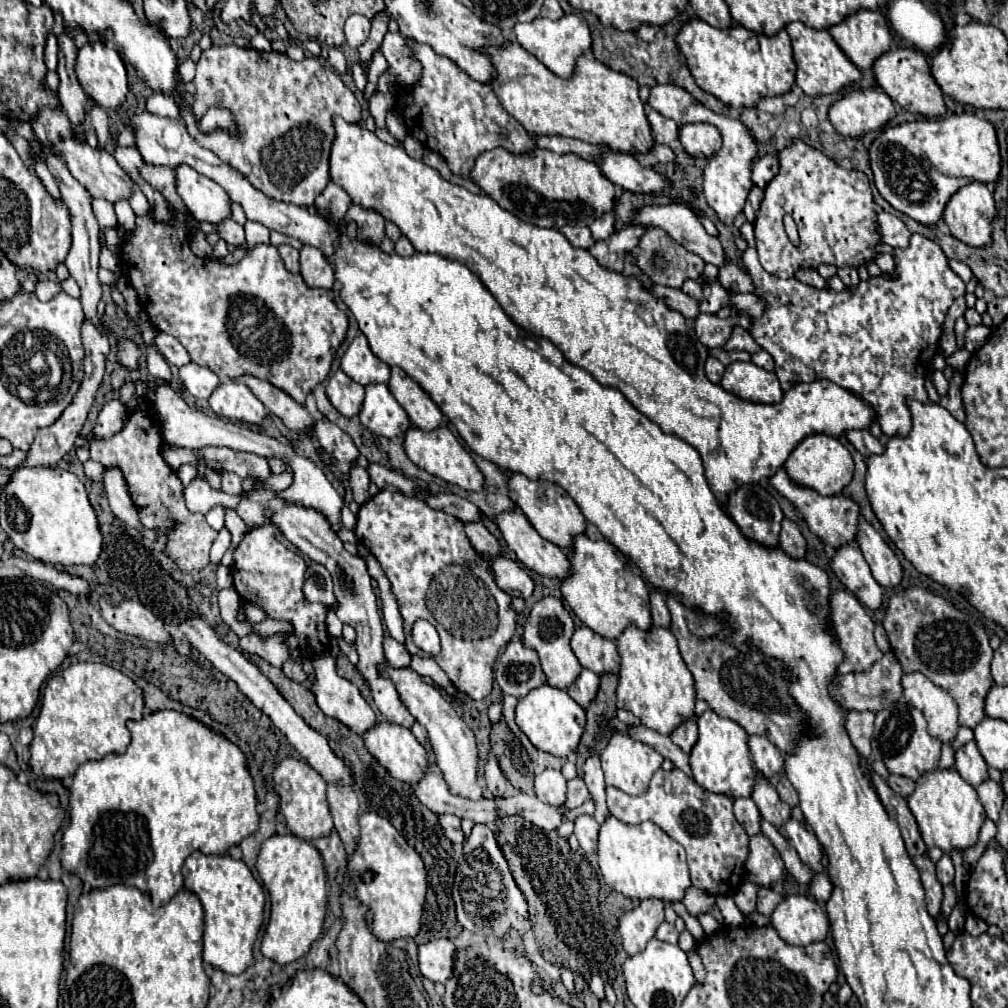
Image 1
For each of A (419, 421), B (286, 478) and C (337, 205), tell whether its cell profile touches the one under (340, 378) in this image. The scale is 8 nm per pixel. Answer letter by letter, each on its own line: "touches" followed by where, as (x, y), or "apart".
A: apart
B: apart
C: apart

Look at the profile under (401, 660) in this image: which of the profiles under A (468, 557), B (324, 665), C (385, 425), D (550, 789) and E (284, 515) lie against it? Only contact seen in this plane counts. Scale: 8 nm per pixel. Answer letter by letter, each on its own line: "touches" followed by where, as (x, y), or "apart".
A: touches (407, 650)
B: apart
C: apart
D: apart
E: touches (382, 643)

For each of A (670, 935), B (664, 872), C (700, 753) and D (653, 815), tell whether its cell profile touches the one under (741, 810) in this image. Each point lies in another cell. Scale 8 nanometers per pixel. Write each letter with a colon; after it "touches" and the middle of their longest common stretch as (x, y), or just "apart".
A: apart
B: apart
C: touches (742, 796)
D: touches (738, 821)

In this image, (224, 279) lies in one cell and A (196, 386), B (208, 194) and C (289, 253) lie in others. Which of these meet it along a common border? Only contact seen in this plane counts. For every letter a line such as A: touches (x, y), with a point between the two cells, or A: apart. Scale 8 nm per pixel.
A: touches (207, 368)
B: touches (180, 195)
C: touches (283, 262)

